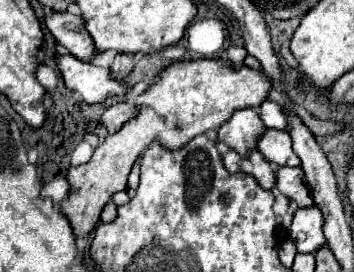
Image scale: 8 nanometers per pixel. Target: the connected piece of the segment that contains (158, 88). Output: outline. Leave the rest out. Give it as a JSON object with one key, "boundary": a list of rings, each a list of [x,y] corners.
{"boundary":[[[228,59],[176,61],[162,69],[148,91],[136,97],[136,117],[126,121],[120,131],[108,135],[96,147],[88,163],[68,169],[72,189],[68,201],[62,203],[62,211],[68,217],[74,235],[88,235],[96,227],[102,207],[114,193],[126,189],[132,165],[152,141],[166,145],[170,151],[180,149],[196,135],[202,135],[208,129],[218,129],[232,115],[232,111],[258,107],[268,97],[270,89],[272,83],[264,73],[248,69],[246,65],[238,65],[238,69],[234,69]]]}

